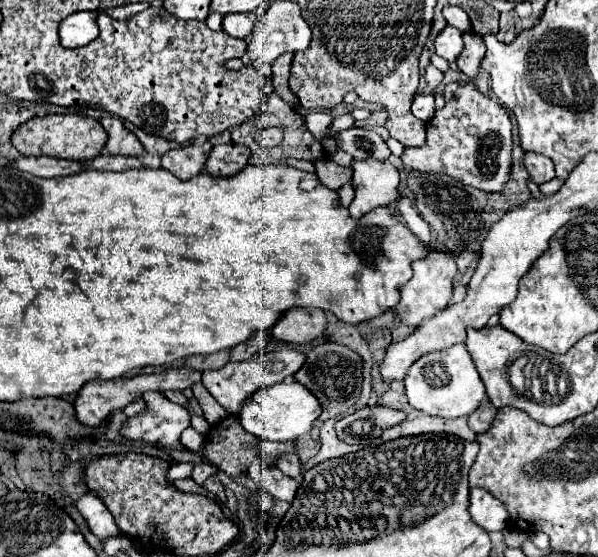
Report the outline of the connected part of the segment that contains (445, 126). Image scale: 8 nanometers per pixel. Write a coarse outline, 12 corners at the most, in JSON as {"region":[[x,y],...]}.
{"region":[[463,33],[457,67],[471,79],[401,159],[421,173],[501,193],[513,125],[473,85],[485,55]]}

